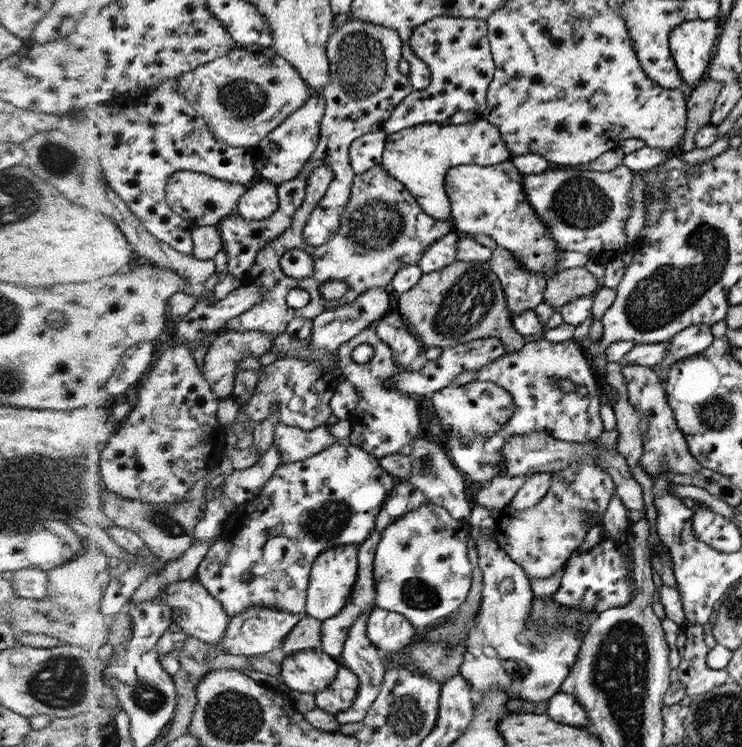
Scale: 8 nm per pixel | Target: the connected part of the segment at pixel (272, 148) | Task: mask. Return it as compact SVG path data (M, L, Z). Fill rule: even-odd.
M312 97L275 132L270 133L257 147L251 148L261 180L281 185L283 182L293 181L300 176L321 143L322 123L326 113L326 99Z

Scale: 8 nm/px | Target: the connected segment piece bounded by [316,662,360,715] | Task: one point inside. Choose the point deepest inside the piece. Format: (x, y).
(340, 696)

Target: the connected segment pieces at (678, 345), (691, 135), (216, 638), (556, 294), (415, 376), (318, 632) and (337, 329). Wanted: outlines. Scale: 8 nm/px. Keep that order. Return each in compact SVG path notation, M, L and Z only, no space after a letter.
M689 326L671 338L667 356L652 368L656 374L660 374L660 371L658 371L660 368L664 367L664 370L668 370L676 361L706 350L715 339L711 326Z
M708 78L688 92L686 136L683 137L677 153L694 150L696 133L703 126L710 124L713 106L722 85L721 82Z
M192 576L188 580L169 584L162 592L161 598L166 604L173 606L175 620L179 622L180 629L192 637L198 637L222 645L223 638L231 623L231 616L225 609L224 603L219 601L203 584L198 576Z
M586 267L564 269L547 279L544 302L559 310L576 298L596 295L600 287L600 280Z
M477 338L476 340L465 342L463 345L457 344L456 346L444 348L443 354L439 356L439 360L428 361L416 372L404 371L397 374L393 380L393 386L400 392L407 392L407 394L419 398L428 392L435 393L441 388L450 386L463 370L481 369L483 366L494 362L497 358L508 353L510 352L505 351L505 346L499 338Z
M306 616L290 634L284 644L287 656L306 649L323 649L324 646L324 620Z
M385 288L367 290L356 300L330 309L314 320L312 330L313 349L315 351L337 351L344 343L354 338L366 327L375 325L391 309L388 292Z

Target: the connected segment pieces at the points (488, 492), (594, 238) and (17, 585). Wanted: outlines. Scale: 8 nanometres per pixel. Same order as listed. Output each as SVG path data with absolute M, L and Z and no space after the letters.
M498 476L469 491L472 504L484 505L492 510L502 510L526 483L526 476Z
M622 164L605 173L578 172L578 168L548 169L540 174L524 174L523 178L524 194L528 202L533 204L539 217L551 230L553 239L559 244L561 252L567 250L582 252L589 259L598 260L606 265L612 258L620 256L620 253L630 245L625 233L625 224L630 216L630 205L632 205L633 170L630 167Z
M36 566L20 568L13 571L11 582L18 596L22 598L36 598L36 600L49 598L45 569L39 569Z

